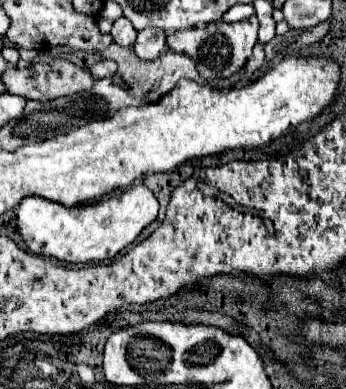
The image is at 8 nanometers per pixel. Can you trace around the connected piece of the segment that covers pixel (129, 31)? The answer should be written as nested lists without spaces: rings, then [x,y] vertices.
[[[118,18],[114,22],[110,34],[112,34],[114,42],[120,46],[132,46],[136,42],[136,36],[138,36],[136,28],[132,26],[132,22],[128,22],[128,18]]]

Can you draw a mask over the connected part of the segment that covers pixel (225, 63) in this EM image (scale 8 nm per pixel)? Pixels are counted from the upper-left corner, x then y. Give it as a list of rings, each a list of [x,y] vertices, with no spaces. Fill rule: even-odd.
[[[250,16],[240,22],[210,22],[200,28],[188,28],[178,30],[168,36],[168,46],[178,52],[186,54],[196,62],[196,70],[206,80],[218,80],[218,78],[230,78],[236,74],[246,60],[252,54],[252,46],[258,42],[258,20],[256,16]]]

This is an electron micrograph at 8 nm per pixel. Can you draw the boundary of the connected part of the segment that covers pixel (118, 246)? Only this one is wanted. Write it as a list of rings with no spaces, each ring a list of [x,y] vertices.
[[[134,184],[122,194],[112,194],[80,206],[64,206],[46,198],[28,196],[20,202],[16,214],[18,232],[34,254],[52,258],[54,262],[80,264],[114,258],[120,250],[130,246],[138,234],[156,220],[158,200],[150,188],[144,184]]]

